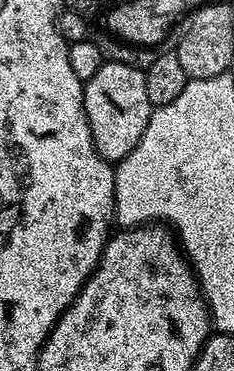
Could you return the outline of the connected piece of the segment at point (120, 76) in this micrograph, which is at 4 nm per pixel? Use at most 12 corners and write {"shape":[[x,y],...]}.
{"shape":[[104,61],[83,87],[95,147],[117,164],[153,109],[144,71]]}

